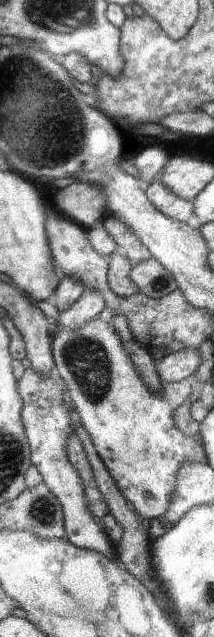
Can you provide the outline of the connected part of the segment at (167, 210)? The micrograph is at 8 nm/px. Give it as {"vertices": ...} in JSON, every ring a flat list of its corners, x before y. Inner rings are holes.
{"vertices":[[153,181,147,184,145,192,150,202,171,219,186,223,193,215,193,201,183,199,161,182]]}

